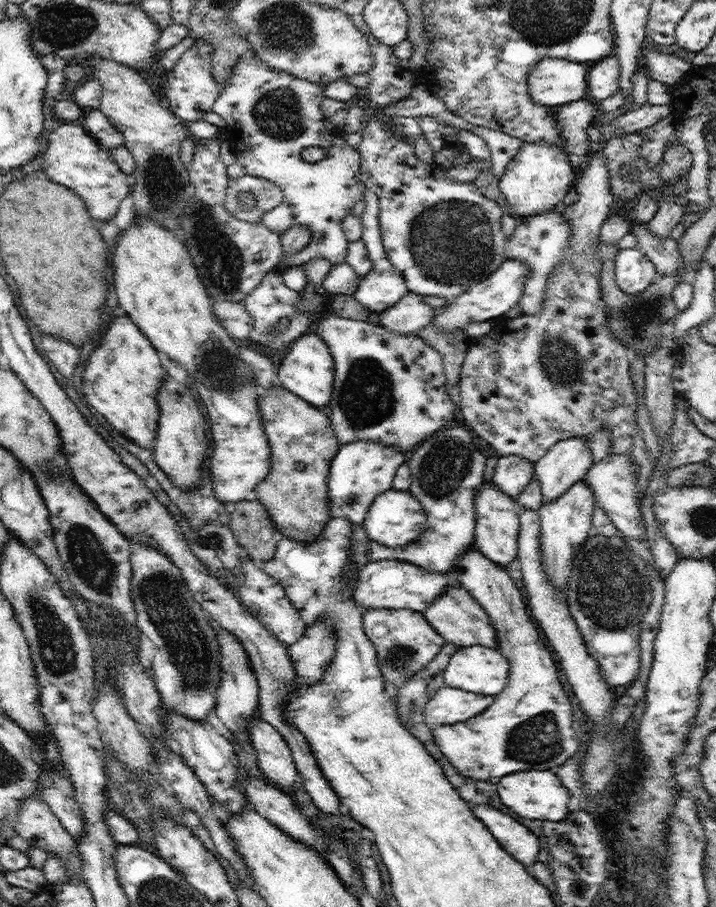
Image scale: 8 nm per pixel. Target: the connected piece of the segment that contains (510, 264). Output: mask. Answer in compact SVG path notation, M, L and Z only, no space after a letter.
M506 259L486 280L471 286L462 292L456 300L450 302L444 313L435 315L432 320L441 332L463 331L472 322L482 322L505 315L510 309L520 303L526 278L530 276L530 267L522 259Z

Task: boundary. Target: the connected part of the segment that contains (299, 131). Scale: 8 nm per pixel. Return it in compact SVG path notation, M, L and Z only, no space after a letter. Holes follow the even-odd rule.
M249 51L238 60L228 84L224 87L220 94L214 95L212 109L226 120L223 131L227 135L227 140L232 143L232 150L236 156L236 162L227 166L229 178L236 180L240 176L260 176L280 187L283 201L263 215L263 223L272 232L283 233L298 224L307 226L310 230L310 241L300 252L294 252L286 258L287 266L304 267L306 262L314 258L324 258L332 266L346 263L349 240L342 230L342 219L352 213L352 207L358 200L364 200L362 186L358 186L361 158L357 149L343 143L347 131L332 131L335 126L326 120L321 109L322 101L325 100L322 86L292 76L288 72L270 68ZM308 147L322 147L326 156L318 162L306 162L302 158L302 151Z

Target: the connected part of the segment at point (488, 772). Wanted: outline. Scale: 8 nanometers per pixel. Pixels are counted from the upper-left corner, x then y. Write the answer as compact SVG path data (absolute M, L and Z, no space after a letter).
M476 546L470 547L460 555L458 563L450 573L454 575L457 582L462 584L462 588L470 592L490 617L498 636L498 648L510 664L510 673L508 673L508 682L504 691L496 695L496 700L482 714L464 722L432 728L438 749L459 770L460 774L474 780L490 780L492 776L500 779L522 770L532 768L554 770L562 766L580 748L580 740L572 727L572 703L568 700L564 686L560 684L558 666L544 644L542 631L531 616L525 595L516 588L505 566L500 566L486 558Z

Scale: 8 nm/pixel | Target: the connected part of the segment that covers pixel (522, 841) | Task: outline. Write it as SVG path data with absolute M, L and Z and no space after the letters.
M488 804L475 805L473 814L485 824L492 837L502 844L502 848L510 852L510 856L514 856L518 862L532 865L538 859L539 841L526 826Z

